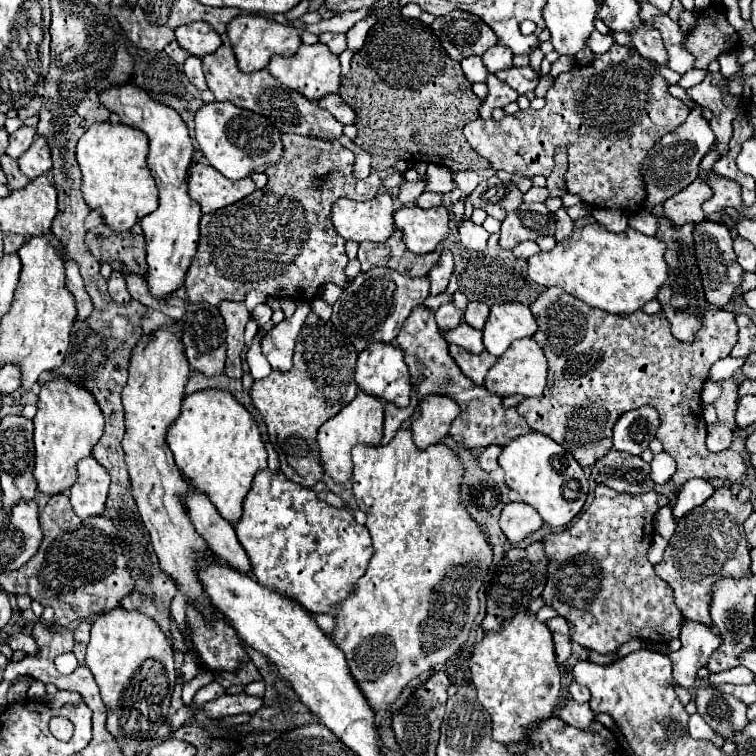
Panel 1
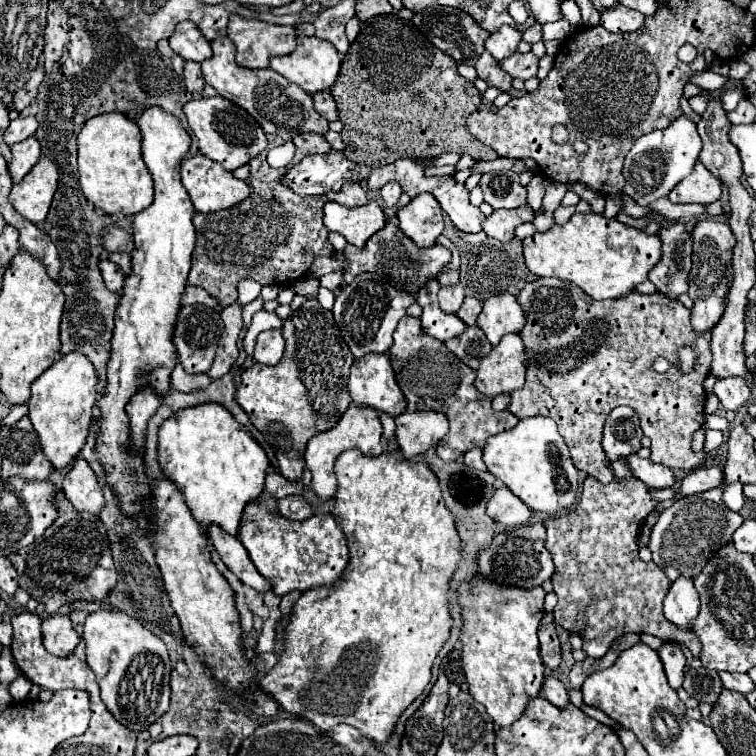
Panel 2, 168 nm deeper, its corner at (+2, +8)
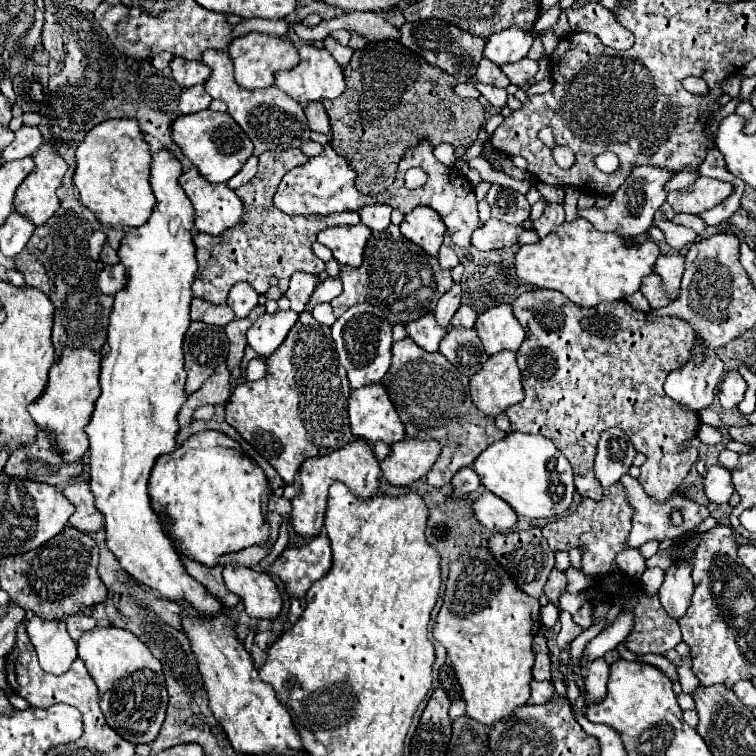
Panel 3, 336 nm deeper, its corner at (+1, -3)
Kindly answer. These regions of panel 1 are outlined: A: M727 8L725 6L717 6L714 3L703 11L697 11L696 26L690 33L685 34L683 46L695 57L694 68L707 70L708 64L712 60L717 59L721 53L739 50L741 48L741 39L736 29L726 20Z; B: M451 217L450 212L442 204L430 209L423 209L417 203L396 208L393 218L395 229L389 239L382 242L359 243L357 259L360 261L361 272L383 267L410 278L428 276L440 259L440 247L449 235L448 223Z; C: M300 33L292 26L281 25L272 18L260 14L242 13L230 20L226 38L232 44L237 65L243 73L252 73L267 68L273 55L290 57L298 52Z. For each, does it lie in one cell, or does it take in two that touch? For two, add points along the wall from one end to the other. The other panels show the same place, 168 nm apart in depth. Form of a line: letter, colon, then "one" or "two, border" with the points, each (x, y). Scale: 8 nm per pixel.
A: one
B: two, border (395, 228), (402, 234), (405, 246), (416, 254), (425, 254), (439, 249)
C: one

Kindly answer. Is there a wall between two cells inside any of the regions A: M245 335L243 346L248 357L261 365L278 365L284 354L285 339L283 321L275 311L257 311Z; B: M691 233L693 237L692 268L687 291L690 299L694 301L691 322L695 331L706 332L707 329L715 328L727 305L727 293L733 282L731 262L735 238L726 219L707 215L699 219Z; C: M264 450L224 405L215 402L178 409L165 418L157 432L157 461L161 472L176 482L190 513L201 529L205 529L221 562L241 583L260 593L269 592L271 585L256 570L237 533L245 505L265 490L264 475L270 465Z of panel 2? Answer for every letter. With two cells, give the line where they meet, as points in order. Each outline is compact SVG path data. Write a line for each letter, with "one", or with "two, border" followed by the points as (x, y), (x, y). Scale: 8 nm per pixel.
A: two, border (282, 328), (269, 327), (262, 330), (255, 339), (253, 357)
B: one
C: two, border (206, 530), (210, 524), (214, 523), (236, 536)

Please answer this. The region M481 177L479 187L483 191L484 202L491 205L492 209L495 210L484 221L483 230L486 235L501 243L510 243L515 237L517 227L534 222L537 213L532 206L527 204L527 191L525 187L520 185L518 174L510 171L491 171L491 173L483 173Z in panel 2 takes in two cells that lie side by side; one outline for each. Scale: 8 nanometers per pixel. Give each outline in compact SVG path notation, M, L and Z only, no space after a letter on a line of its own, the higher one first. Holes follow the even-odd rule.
M510 171L483 173L479 187L483 191L484 202L492 209L515 209L527 204L527 191L520 185L518 174Z
M529 204L519 205L515 209L497 209L486 218L483 230L486 235L501 243L510 243L515 237L517 227L534 222L535 215L535 209Z

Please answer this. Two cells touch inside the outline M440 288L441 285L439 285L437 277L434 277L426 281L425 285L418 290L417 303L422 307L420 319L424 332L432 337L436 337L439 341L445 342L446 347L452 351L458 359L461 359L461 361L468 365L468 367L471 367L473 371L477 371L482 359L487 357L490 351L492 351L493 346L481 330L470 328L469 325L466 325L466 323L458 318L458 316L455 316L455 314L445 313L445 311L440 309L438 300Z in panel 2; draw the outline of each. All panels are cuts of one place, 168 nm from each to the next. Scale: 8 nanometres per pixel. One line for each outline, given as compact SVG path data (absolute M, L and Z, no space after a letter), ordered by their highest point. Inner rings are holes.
M437 277L426 281L425 285L418 290L417 303L422 307L420 319L424 332L445 342L461 336L471 328L455 314L445 313L440 309L438 300L440 288Z
M476 328L466 330L459 337L446 340L445 344L458 359L461 359L473 371L477 371L482 359L487 357L493 349L486 335Z

